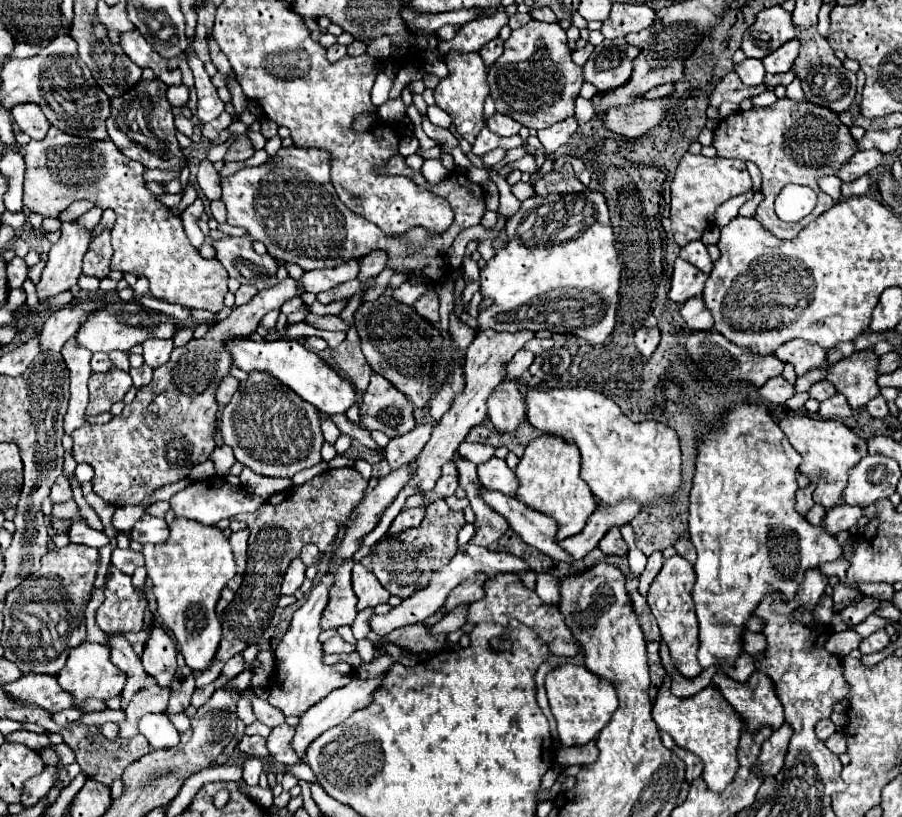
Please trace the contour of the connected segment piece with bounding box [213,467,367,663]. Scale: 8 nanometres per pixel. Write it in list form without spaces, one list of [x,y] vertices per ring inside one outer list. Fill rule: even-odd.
[[[353,467],[329,469],[327,473],[315,475],[303,485],[291,487],[285,493],[271,495],[255,513],[239,517],[247,523],[249,529],[249,561],[241,589],[235,593],[235,599],[223,613],[223,637],[213,663],[225,663],[251,643],[259,641],[261,633],[265,633],[269,627],[277,607],[285,569],[289,567],[291,559],[301,553],[305,535],[307,543],[315,543],[321,551],[329,551],[337,533],[337,525],[345,521],[345,517],[349,517],[353,507],[361,501],[365,487],[367,481]]]

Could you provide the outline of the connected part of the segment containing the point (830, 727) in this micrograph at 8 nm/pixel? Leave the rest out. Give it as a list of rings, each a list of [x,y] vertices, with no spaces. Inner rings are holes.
[[[823,719],[823,721],[819,721],[819,725],[815,727],[815,733],[817,733],[817,737],[819,737],[821,741],[827,741],[835,731],[837,731],[837,729],[835,729],[835,725],[833,725],[831,719]]]

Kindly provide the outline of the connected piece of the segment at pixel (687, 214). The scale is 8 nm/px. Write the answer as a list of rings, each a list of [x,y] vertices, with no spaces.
[[[685,153],[677,165],[673,183],[671,183],[671,231],[677,245],[687,245],[693,239],[701,239],[703,231],[713,225],[715,209],[731,197],[737,197],[745,191],[751,191],[753,183],[745,169],[745,163],[739,159],[725,157],[705,157]]]

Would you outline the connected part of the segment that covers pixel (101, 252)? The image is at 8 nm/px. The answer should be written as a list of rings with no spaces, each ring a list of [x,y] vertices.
[[[103,231],[95,241],[91,241],[89,251],[83,257],[83,273],[103,279],[109,275],[109,259],[113,255],[111,243],[109,243],[109,231]]]

